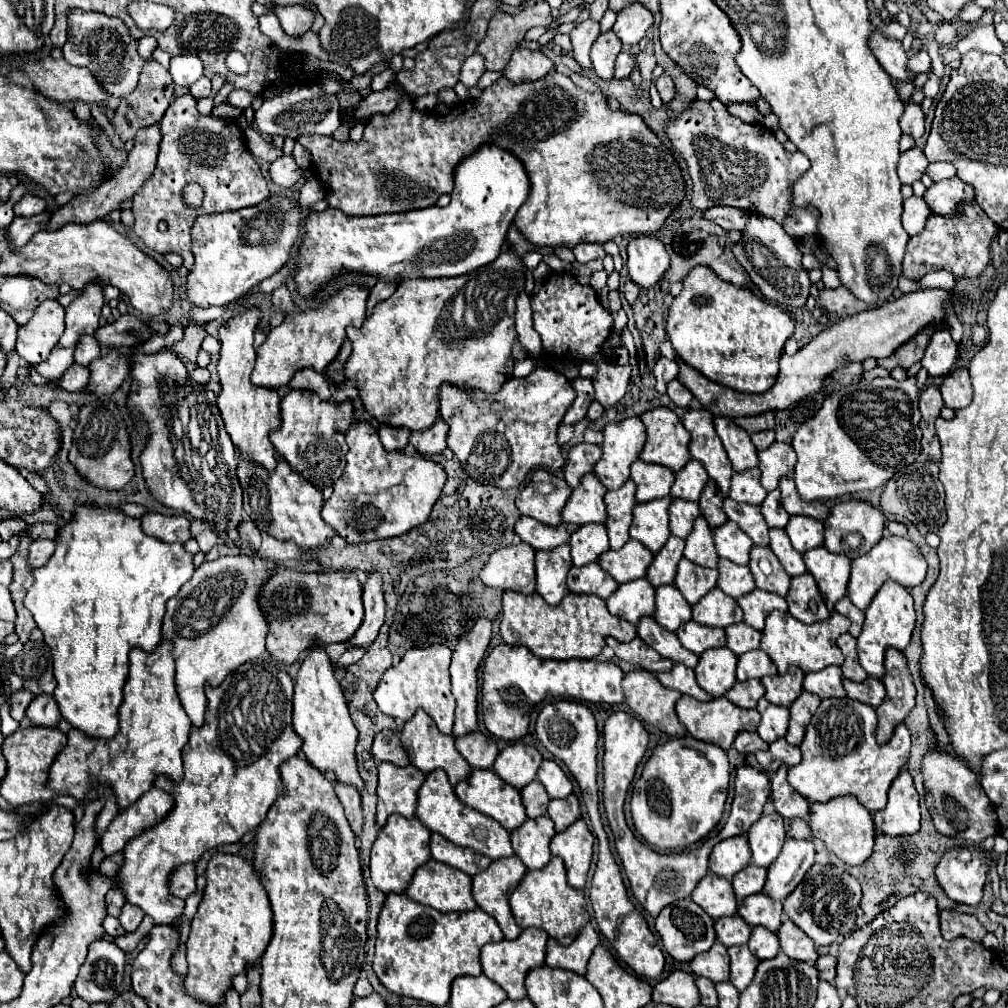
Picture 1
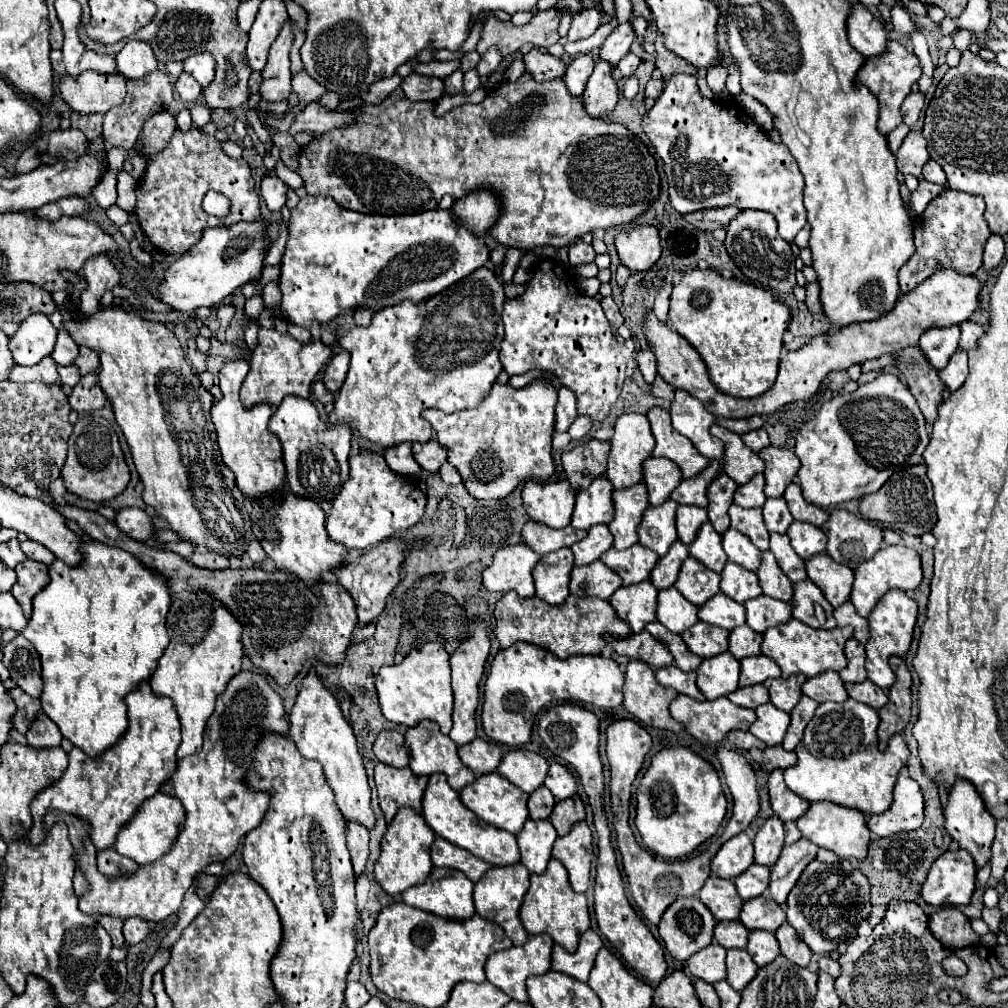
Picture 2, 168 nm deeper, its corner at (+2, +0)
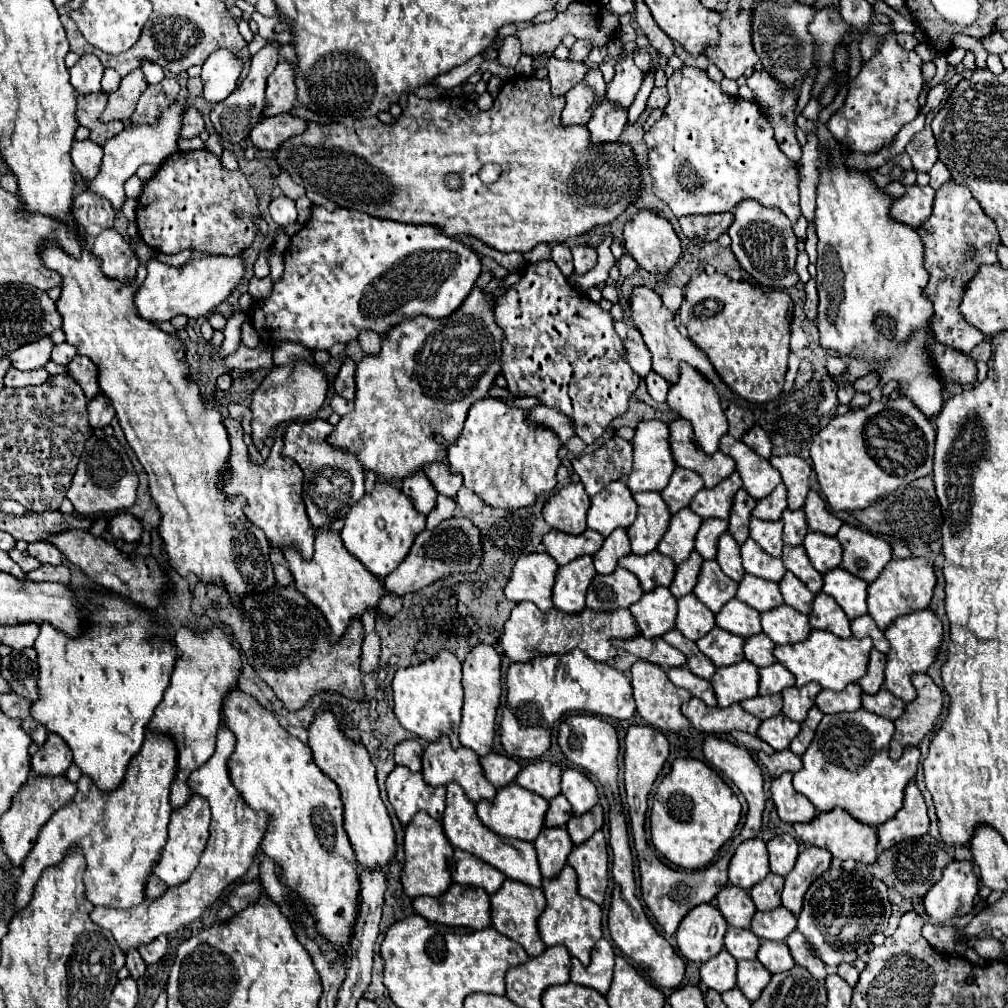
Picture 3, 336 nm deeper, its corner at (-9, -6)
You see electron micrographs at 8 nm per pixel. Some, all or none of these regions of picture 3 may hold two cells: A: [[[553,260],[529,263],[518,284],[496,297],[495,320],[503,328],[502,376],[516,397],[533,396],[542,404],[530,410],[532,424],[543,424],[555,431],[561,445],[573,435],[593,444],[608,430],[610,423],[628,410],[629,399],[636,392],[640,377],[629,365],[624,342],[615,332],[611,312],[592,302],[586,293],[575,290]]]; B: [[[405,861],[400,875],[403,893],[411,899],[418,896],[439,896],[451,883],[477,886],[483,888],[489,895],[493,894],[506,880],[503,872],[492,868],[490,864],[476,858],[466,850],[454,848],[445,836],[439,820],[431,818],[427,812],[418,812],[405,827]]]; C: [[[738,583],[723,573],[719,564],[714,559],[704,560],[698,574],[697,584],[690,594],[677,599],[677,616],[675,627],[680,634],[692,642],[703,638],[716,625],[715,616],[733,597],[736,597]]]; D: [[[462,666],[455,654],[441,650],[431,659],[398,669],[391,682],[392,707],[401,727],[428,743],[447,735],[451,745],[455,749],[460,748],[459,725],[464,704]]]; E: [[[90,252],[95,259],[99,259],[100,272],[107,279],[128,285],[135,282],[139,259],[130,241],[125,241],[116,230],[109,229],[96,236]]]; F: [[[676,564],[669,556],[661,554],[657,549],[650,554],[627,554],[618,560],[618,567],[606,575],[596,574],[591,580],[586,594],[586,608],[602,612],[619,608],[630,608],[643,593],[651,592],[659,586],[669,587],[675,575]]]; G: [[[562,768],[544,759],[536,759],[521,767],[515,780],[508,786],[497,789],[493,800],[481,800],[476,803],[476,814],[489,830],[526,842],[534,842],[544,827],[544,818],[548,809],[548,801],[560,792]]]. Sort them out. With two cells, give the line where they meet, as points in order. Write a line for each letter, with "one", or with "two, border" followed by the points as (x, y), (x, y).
A: two, border (542, 403), (556, 407), (568, 415), (572, 420), (575, 434)
B: two, border (454, 848), (450, 861), (450, 877), (452, 882)
C: two, border (691, 593), (703, 604), (715, 615)
D: one
E: one
F: two, border (618, 567), (628, 569), (638, 579), (639, 585), (644, 592)
G: two, border (513, 781), (531, 790), (548, 800)

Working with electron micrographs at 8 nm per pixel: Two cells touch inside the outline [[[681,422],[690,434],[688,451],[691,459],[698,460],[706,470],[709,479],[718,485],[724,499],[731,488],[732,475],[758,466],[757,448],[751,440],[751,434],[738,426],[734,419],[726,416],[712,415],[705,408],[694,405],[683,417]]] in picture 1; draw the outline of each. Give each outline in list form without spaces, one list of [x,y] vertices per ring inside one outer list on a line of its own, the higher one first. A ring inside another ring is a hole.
[[[694,405],[684,413],[681,422],[690,434],[688,451],[691,459],[702,463],[709,479],[718,485],[723,498],[726,499],[735,470],[732,469],[722,441],[719,441],[713,415],[705,408]]]
[[[713,415],[713,423],[735,472],[758,466],[757,448],[751,440],[751,434],[726,416]]]

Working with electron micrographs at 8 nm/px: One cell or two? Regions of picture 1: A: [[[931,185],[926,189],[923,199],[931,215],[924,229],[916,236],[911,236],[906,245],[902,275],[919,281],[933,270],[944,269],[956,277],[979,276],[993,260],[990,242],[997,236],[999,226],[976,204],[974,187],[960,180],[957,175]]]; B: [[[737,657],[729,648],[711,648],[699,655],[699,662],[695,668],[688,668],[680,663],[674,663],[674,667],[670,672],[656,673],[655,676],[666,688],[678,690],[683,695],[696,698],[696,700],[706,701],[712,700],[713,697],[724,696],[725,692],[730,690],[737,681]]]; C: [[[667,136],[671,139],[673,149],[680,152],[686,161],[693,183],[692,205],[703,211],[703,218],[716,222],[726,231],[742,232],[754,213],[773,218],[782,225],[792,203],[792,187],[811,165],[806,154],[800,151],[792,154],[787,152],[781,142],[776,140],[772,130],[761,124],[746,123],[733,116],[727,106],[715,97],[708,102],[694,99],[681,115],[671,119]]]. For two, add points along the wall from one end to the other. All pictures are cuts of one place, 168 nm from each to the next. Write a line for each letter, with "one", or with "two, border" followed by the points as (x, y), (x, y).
A: two, border (974, 201), (964, 202), (961, 205), (962, 213), (960, 215), (947, 216), (931, 213)
B: two, border (693, 669), (696, 682), (713, 696)
C: two, border (703, 211), (714, 205), (721, 204), (745, 209), (751, 213)

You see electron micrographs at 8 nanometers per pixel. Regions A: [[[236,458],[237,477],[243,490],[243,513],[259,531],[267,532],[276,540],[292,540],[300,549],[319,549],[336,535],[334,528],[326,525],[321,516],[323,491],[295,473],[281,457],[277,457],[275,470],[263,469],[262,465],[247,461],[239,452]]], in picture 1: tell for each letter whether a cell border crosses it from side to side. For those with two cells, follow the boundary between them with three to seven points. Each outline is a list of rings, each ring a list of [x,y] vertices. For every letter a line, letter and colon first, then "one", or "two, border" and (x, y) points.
A: one

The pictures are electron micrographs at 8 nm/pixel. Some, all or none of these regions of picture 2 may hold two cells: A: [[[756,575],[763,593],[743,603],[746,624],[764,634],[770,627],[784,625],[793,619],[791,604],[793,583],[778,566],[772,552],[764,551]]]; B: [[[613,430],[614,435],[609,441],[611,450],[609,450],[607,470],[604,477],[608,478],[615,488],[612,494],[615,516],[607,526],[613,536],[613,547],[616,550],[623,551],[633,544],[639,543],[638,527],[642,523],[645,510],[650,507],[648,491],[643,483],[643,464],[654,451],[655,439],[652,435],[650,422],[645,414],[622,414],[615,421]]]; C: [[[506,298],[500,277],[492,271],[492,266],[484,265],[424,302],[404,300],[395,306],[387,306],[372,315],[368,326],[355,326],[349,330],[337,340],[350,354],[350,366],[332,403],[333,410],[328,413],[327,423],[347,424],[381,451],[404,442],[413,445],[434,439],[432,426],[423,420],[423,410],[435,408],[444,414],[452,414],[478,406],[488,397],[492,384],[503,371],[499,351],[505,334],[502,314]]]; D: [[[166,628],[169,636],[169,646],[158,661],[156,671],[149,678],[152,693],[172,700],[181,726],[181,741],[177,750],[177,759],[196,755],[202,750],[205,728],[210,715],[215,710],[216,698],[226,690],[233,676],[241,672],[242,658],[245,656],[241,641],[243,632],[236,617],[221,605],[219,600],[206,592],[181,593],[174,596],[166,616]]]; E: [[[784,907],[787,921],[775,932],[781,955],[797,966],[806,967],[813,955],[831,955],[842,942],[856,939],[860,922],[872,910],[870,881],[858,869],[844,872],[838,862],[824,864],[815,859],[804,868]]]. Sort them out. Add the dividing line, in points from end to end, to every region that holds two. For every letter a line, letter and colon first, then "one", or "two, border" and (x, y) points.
A: two, border (763, 592), (765, 595), (789, 602)
B: two, border (642, 483), (635, 483), (628, 487), (615, 489)
C: one
D: one
E: two, border (786, 921), (799, 937), (813, 954)

